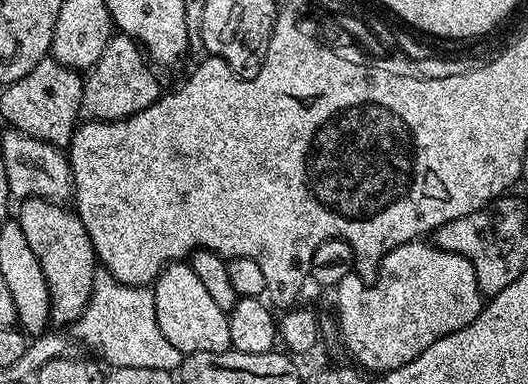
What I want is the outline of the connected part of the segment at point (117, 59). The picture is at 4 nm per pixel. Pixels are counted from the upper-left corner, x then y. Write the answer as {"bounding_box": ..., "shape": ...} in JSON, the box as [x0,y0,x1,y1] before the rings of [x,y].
{"bounding_box":[81,33,164,121],"shape":[[[121,33],[111,34],[104,53],[100,53],[96,65],[89,68],[82,84],[81,118],[86,121],[116,121],[148,109],[148,105],[155,103],[164,91],[153,70],[155,68],[133,39]]]}

